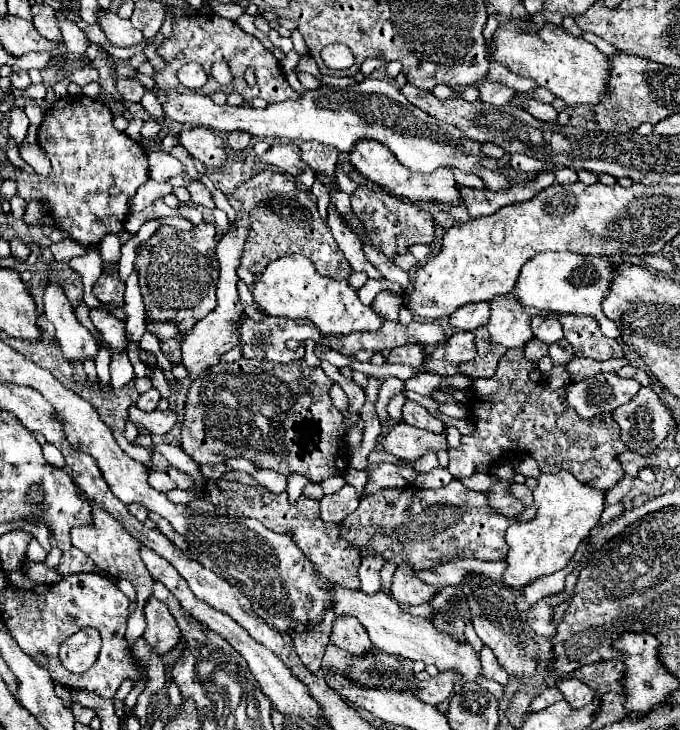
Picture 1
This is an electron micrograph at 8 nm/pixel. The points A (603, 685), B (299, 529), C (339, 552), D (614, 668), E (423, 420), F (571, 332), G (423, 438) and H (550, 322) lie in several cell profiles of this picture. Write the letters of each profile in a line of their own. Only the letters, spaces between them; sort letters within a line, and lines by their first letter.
A D
B C
E
F
G
H

